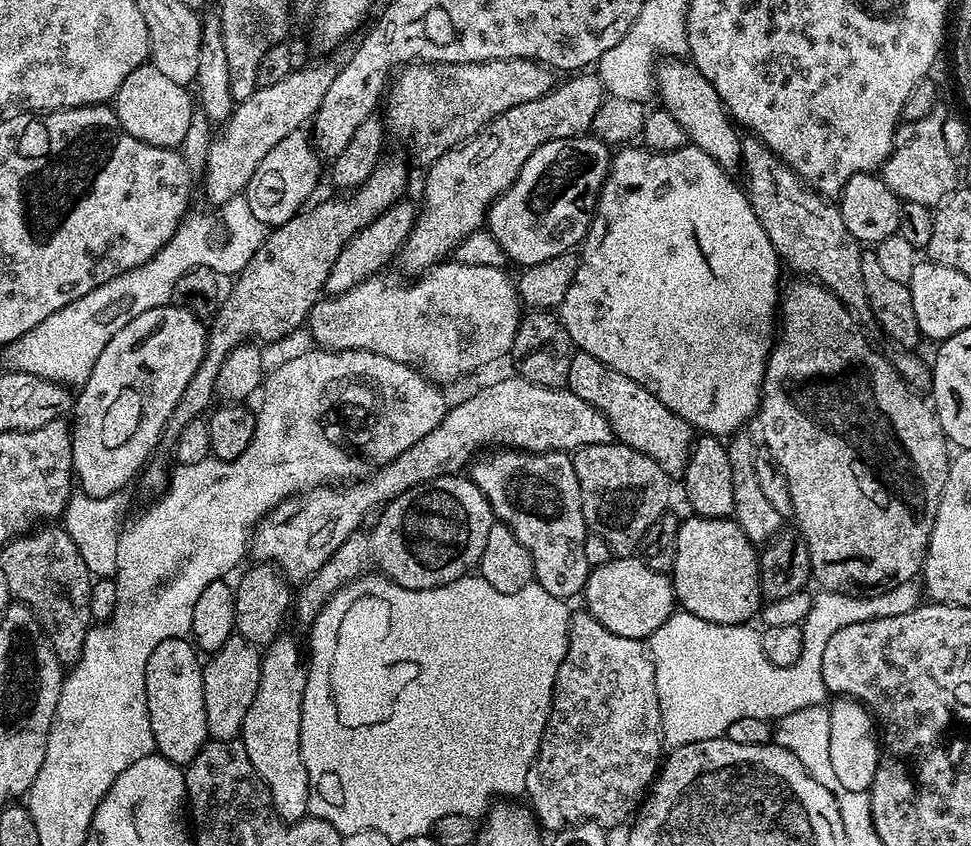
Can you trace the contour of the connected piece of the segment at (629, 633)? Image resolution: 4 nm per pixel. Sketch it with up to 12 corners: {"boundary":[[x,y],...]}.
{"boundary":[[632,556],[591,569],[582,600],[606,630],[644,640],[678,601]]}

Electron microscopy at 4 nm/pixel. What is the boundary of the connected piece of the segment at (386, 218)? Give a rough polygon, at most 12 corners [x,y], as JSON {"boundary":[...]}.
{"boundary":[[397,202],[342,246],[324,283],[337,296],[400,255],[417,205]]}

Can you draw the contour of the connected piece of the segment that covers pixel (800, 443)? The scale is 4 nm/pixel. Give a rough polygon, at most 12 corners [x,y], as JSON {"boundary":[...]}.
{"boundary":[[787,285],[758,421],[812,580],[921,575],[950,445],[829,288]]}

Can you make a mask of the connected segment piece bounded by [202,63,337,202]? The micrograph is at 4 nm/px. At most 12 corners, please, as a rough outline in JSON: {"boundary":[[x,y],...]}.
{"boundary":[[337,65],[297,67],[233,107],[204,154],[216,202],[320,108]]}

